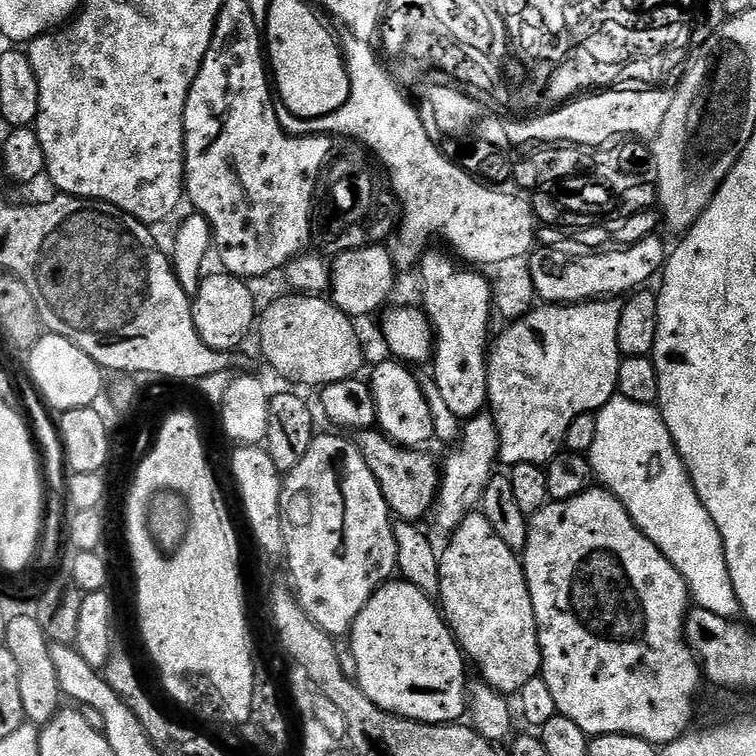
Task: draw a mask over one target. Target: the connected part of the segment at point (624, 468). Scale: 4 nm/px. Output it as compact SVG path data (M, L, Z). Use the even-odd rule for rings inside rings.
M617 394L595 417L598 431L594 434L594 446L586 453L593 477L626 506L642 534L682 574L695 607L727 620L739 617L740 603L730 582L718 526L714 526L706 506L702 506L659 411L651 404L630 402L630 398Z

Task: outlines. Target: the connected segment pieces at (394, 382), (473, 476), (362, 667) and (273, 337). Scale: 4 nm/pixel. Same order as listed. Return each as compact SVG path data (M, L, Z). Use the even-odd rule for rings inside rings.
M387 358L370 375L376 422L379 431L383 432L393 444L401 448L423 449L424 444L433 443L436 431L434 418L430 418L430 406L426 402L426 394L422 394L417 373L409 365L395 359Z
M481 414L467 421L463 425L459 440L449 452L452 453L442 460L440 493L436 495L434 509L436 524L444 534L453 532L471 512L477 511L482 494L486 490L486 482L494 474L495 468L492 467L497 467L500 439L491 415Z
M393 578L362 606L362 614L354 622L350 633L352 640L352 660L356 663L354 679L360 689L382 710L407 720L417 720L423 724L454 724L465 719L470 708L470 679L464 669L466 657L460 651L448 621L444 619L437 601L427 596L418 586Z
M287 294L278 296L276 301L264 312L258 316L258 330L260 328L260 352L268 359L268 364L281 376L284 380L289 380L292 384L316 384L315 386L323 386L325 384L333 384L334 382L342 382L350 380L361 375L360 367L364 364L365 345L358 342L358 337L354 334L354 326L352 325L353 317L347 316L338 305L333 304L331 299L324 296L305 296L303 294Z

